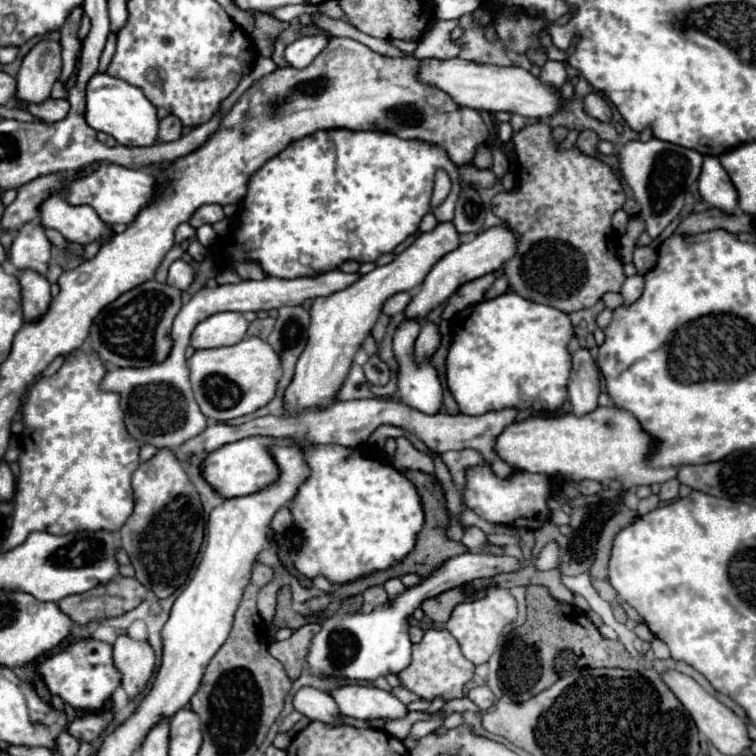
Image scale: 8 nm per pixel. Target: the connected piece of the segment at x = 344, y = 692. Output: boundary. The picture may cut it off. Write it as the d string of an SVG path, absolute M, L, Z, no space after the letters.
M344 685L334 689L332 699L336 701L342 715L356 719L400 719L406 715L406 705L400 703L392 693L370 687L370 685Z

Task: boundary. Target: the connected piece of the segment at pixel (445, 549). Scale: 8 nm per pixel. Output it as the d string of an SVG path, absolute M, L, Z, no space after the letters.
M406 471L406 477L416 485L418 493L422 495L424 513L426 513L426 523L424 523L424 527L422 527L422 531L420 531L420 535L418 535L418 541L416 541L414 551L412 551L402 563L398 563L398 565L394 565L394 567L390 567L390 569L386 569L386 571L376 571L376 573L372 573L372 575L368 575L368 577L362 577L362 579L356 579L356 581L352 581L352 583L346 583L346 585L338 587L338 589L336 589L334 593L330 593L330 595L322 595L322 597L310 599L308 605L310 605L314 611L326 609L334 599L352 597L352 595L358 595L358 593L362 593L364 589L372 587L372 585L382 585L382 583L386 583L386 581L392 579L392 577L402 577L402 575L406 575L406 573L416 573L416 575L420 575L420 577L428 577L428 575L432 575L436 569L440 569L440 565L442 565L444 561L448 561L448 559L452 559L452 557L462 555L462 553L468 551L468 549L464 549L462 543L452 541L452 539L446 535L446 529L448 529L450 519L448 519L448 511L446 511L446 497L444 497L444 491L442 491L442 485L438 483L438 479L436 479L434 475L428 475L428 473L422 473L422 471Z

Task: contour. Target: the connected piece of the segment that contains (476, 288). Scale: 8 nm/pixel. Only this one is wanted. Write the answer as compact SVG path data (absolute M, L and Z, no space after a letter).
M490 273L490 275L478 277L478 279L470 281L470 283L462 285L462 287L448 299L446 309L444 309L444 313L442 313L442 319L452 319L456 313L464 311L466 307L480 303L480 301L484 299L486 289L494 283L494 279L496 279L496 277Z

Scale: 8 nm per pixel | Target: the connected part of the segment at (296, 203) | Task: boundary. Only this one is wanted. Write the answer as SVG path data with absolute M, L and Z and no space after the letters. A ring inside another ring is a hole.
M316 131L290 143L288 149L278 153L250 177L244 209L240 211L240 229L236 233L236 237L244 243L244 251L236 253L236 257L256 261L262 265L266 275L280 279L332 271L350 259L358 263L376 261L382 253L394 251L396 245L418 231L420 219L430 211L434 175L438 169L444 169L450 175L452 191L444 203L434 209L434 215L438 221L452 221L454 205L460 193L460 175L458 167L450 161L444 149L440 149L440 145L404 141L400 137L392 137L392 133L380 131ZM252 205L260 205L264 209L260 215L262 219L248 219Z

